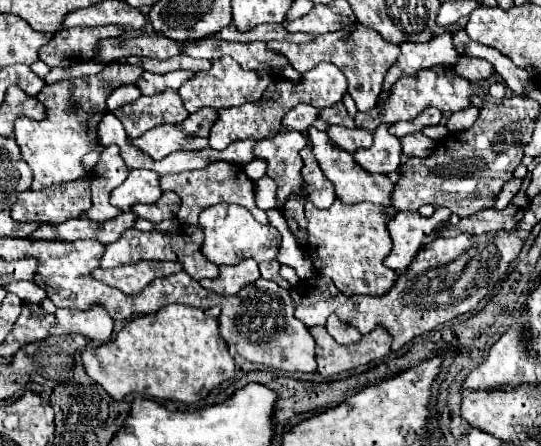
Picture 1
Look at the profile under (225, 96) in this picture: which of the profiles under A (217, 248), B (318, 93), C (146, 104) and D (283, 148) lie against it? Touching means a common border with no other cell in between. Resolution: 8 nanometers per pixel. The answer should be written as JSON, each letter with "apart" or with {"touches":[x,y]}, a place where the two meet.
{"A":"apart","B":{"touches":[247,102]},"C":{"touches":[183,102]},"D":"apart"}

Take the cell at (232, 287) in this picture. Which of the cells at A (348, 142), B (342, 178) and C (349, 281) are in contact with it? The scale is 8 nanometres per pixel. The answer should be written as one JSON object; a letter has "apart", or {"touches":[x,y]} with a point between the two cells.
{"A":"apart","B":"apart","C":"apart"}

